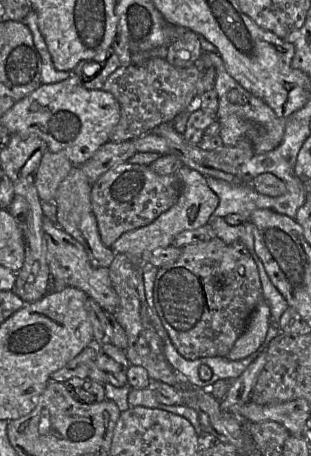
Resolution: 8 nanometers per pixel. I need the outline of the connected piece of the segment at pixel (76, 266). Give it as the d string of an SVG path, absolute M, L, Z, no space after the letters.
M46 217L43 219L42 230L46 241L47 262L51 275L49 292L57 292L65 287L79 288L93 298L107 313L115 314L119 298L111 283L109 267L92 266L84 246Z

